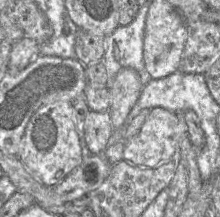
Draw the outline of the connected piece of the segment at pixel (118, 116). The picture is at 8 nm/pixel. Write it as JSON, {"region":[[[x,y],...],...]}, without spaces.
{"region":[[[130,67],[121,68],[110,88],[109,114],[114,129],[124,125],[142,89],[139,73]]]}

